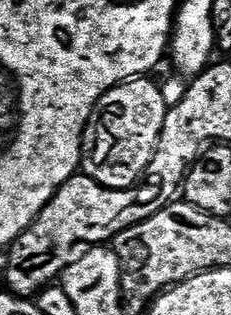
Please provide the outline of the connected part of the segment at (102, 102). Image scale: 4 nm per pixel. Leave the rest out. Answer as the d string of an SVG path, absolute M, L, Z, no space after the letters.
M137 77L110 88L97 101L92 116L88 118L84 144L80 150L80 165L83 174L89 175L104 187L133 187L148 170L154 157L169 107L160 92L161 84L151 83L150 80L148 77Z

